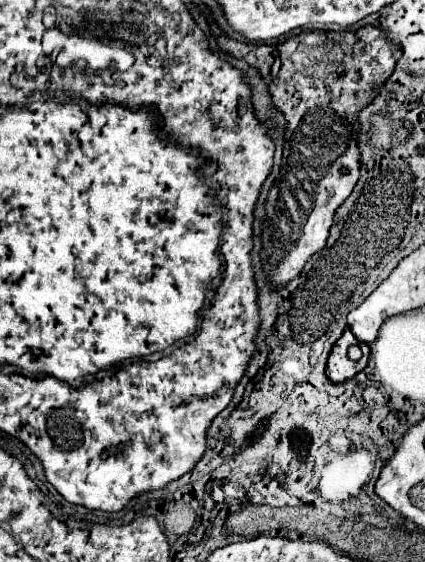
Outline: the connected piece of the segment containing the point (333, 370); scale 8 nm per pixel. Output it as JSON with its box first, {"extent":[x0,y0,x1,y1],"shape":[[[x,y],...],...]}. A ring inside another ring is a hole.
{"extent":[326,327,370,381],"shape":[[[350,327],[344,329],[342,337],[334,343],[332,347],[332,353],[328,357],[328,371],[326,375],[330,377],[330,381],[346,381],[350,377],[354,377],[358,371],[362,371],[368,363],[368,353],[370,353],[370,345],[366,343],[360,343],[360,349],[362,349],[362,357],[358,361],[352,361],[348,357],[348,347],[350,345],[358,345],[358,339],[352,335]]]}

